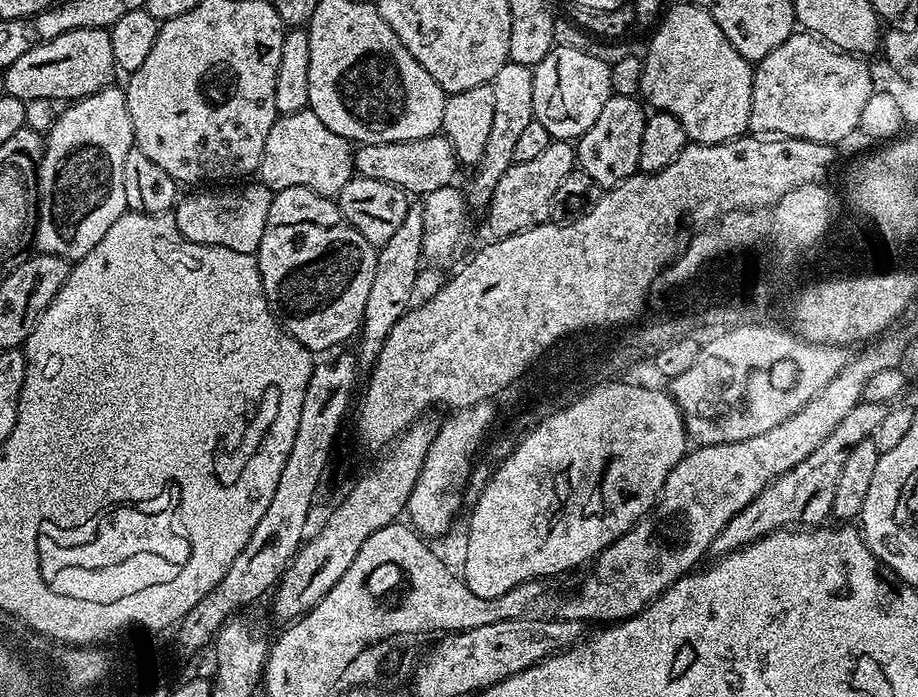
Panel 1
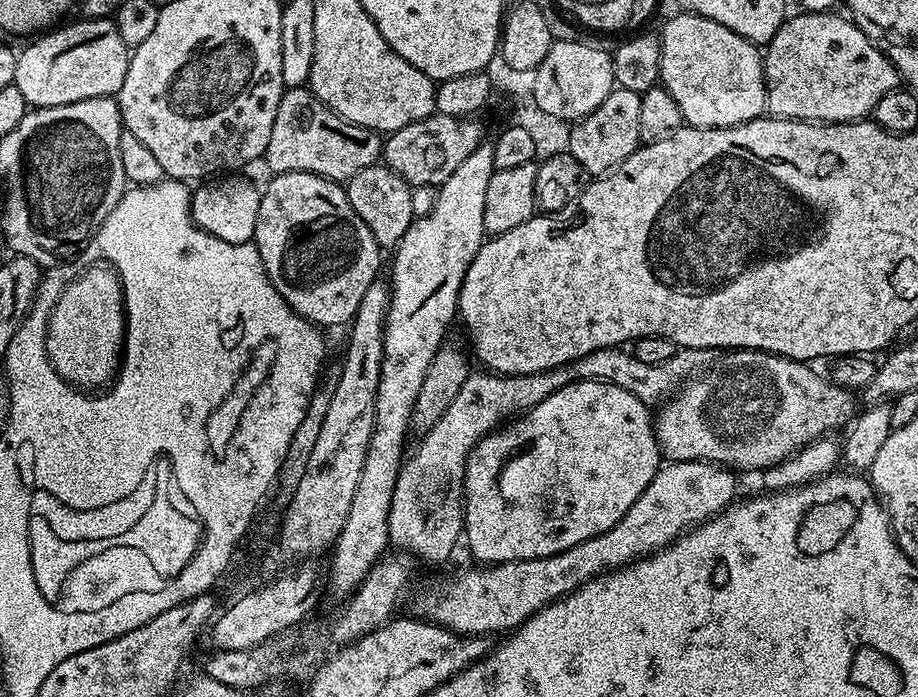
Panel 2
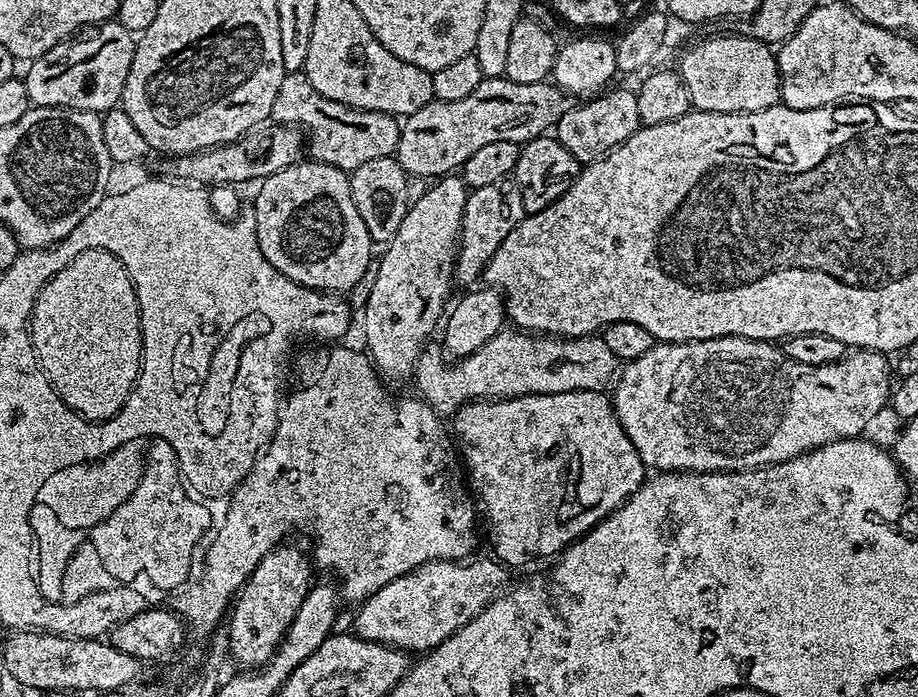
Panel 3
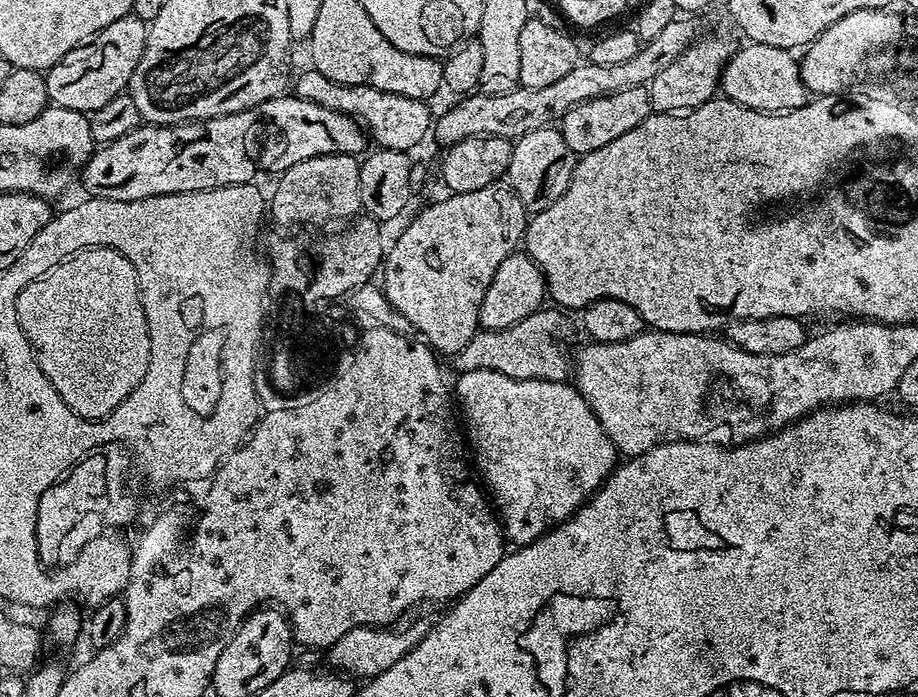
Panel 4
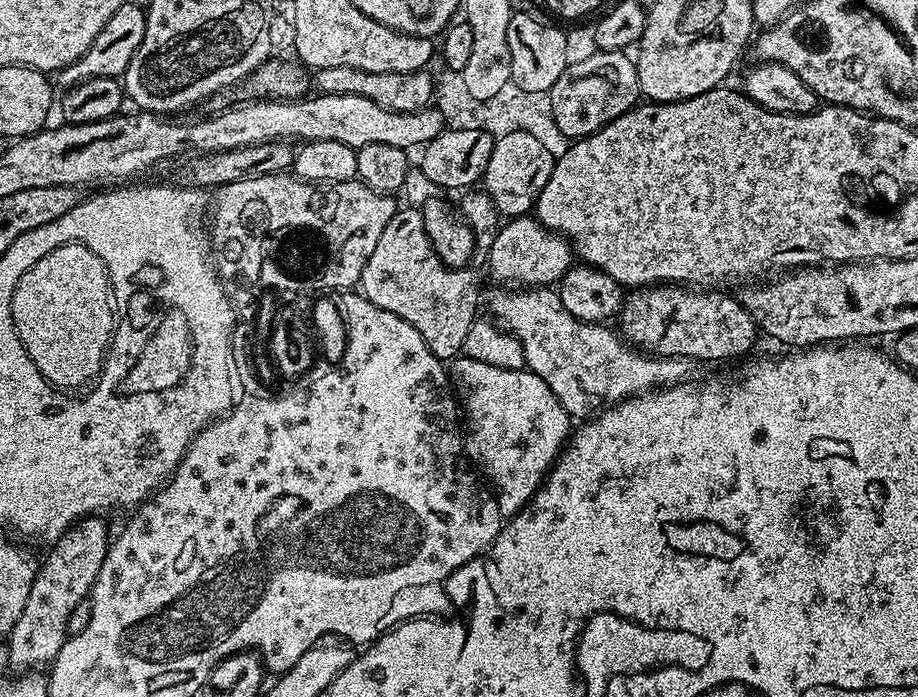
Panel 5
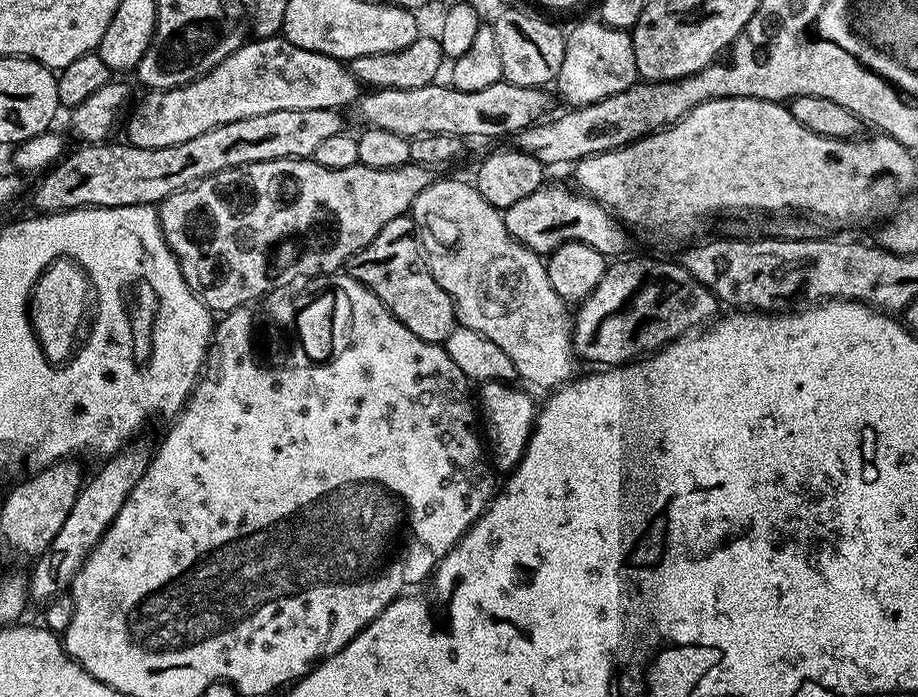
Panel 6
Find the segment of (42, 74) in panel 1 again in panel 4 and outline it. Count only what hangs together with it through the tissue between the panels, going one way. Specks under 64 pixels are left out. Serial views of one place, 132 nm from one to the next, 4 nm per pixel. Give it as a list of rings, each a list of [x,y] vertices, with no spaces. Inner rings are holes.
[[[131,14],[110,22],[86,44],[70,50],[52,68],[43,73],[44,86],[49,101],[55,107],[69,108],[75,112],[97,112],[110,98],[121,95],[128,87],[128,79],[138,66],[138,58],[148,36],[145,21]]]

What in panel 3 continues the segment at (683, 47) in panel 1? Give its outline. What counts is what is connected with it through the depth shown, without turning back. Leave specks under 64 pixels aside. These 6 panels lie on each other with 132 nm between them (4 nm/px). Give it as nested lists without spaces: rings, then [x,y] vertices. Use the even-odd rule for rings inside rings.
[[[747,34],[712,36],[709,40],[700,40],[690,45],[680,56],[678,71],[684,79],[691,107],[702,112],[757,112],[781,103],[776,52],[761,40]]]

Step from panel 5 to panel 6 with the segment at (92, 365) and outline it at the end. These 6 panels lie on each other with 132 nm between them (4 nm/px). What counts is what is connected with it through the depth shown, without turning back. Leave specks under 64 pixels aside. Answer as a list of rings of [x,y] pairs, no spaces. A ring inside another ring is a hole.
[[[56,260],[45,268],[32,289],[29,319],[43,354],[55,364],[65,363],[73,353],[76,336],[90,304],[90,281],[79,265],[71,260]]]

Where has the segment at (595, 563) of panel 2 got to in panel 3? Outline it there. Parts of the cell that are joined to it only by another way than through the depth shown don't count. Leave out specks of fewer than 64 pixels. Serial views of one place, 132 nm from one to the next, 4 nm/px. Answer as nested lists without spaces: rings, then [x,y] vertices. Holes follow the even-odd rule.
[[[495,558],[476,559],[432,560],[429,564],[418,566],[406,574],[402,574],[401,577],[394,578],[392,582],[386,583],[386,586],[382,586],[376,593],[370,594],[357,607],[360,609],[356,612],[355,635],[370,642],[389,644],[392,648],[403,648],[409,654],[423,654],[437,648],[443,640],[450,638],[450,634],[454,634],[459,628],[466,626],[466,622],[470,622],[478,614],[482,614],[484,607],[501,595],[502,589],[509,583],[509,569],[499,560]]]

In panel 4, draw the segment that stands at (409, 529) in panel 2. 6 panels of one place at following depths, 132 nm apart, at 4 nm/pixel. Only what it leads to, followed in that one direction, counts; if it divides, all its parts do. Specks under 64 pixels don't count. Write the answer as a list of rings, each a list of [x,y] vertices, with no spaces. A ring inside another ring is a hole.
[[[548,306],[522,318],[522,322],[514,322],[512,326],[477,331],[476,336],[470,338],[470,342],[466,342],[466,346],[462,346],[460,352],[456,353],[454,363],[460,372],[498,370],[498,374],[519,380],[567,381],[570,360],[564,357],[564,348],[560,345],[560,339],[564,336],[563,315],[563,311]]]

